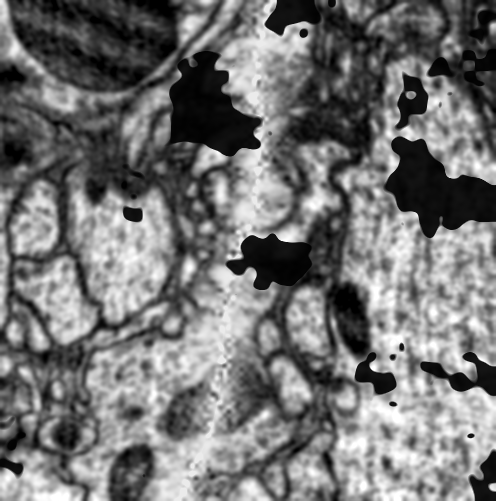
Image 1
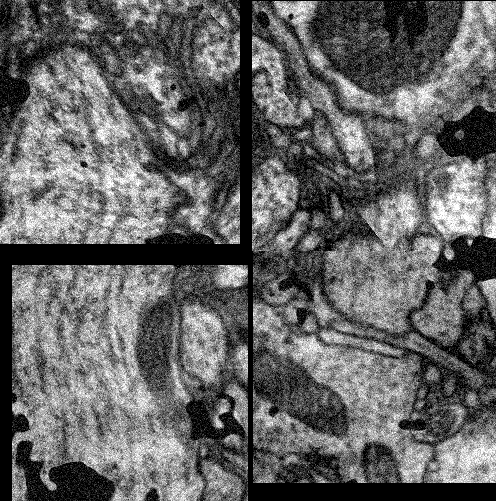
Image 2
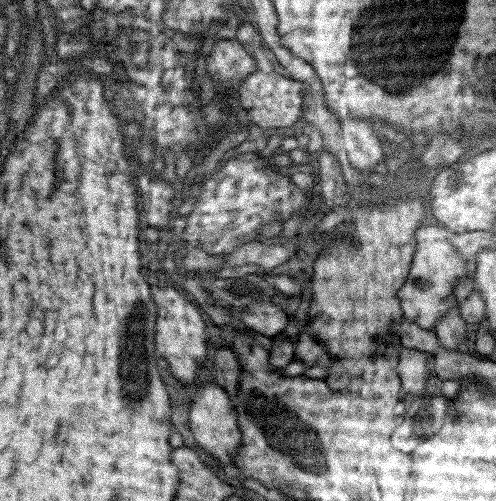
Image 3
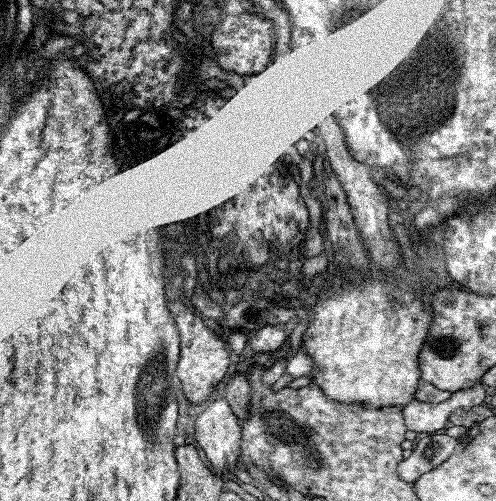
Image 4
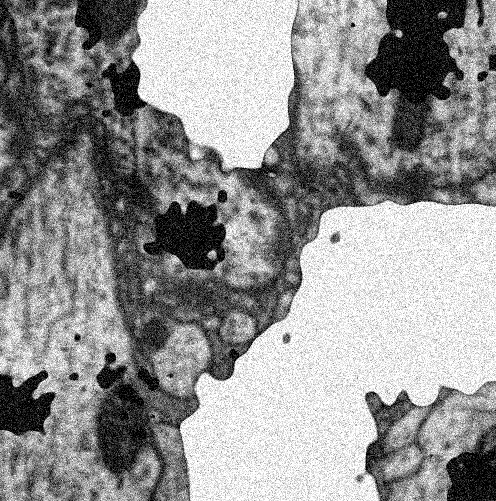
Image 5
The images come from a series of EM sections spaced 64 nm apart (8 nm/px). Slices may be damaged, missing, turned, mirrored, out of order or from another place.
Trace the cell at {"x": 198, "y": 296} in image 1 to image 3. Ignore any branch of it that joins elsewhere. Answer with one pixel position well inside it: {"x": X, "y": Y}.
{"x": 284, "y": 353}

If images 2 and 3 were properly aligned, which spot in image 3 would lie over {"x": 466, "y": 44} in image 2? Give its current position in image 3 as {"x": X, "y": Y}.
{"x": 476, "y": 28}

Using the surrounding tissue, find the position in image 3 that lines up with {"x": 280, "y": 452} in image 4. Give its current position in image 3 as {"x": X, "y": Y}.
{"x": 281, "y": 456}

